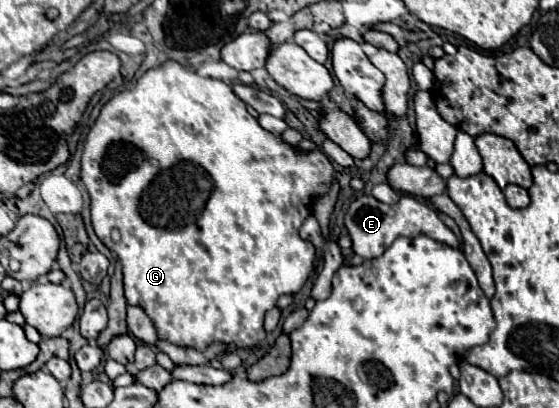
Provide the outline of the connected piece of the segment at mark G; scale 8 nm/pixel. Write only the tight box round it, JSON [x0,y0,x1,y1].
[81,59,335,351]

